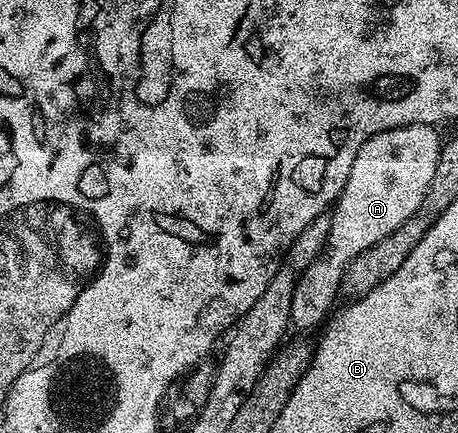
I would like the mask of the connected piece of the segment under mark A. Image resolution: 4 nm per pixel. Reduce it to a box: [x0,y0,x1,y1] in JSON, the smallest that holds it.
[290,123,442,331]

